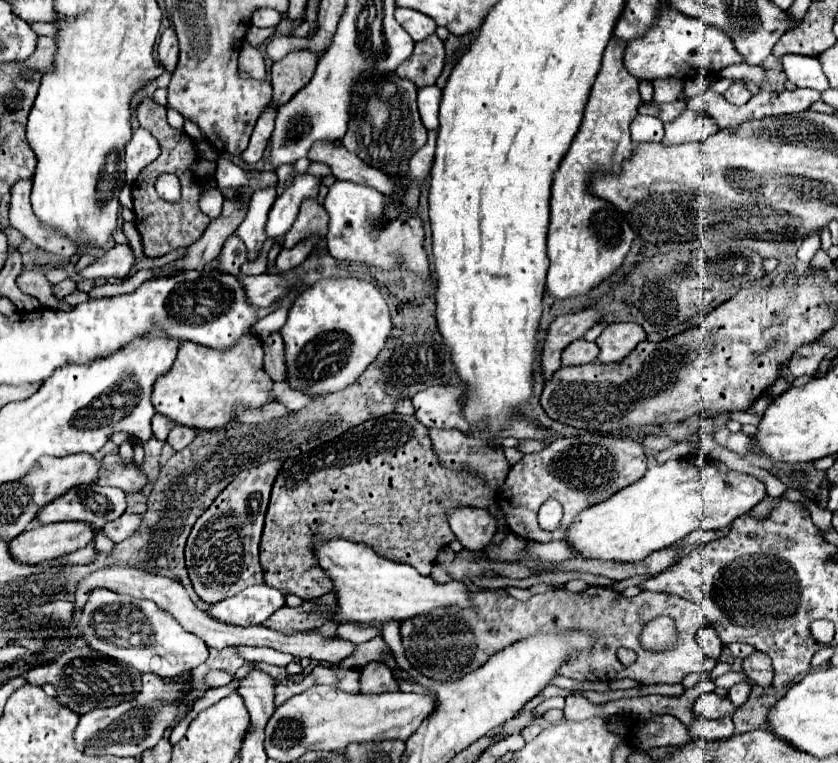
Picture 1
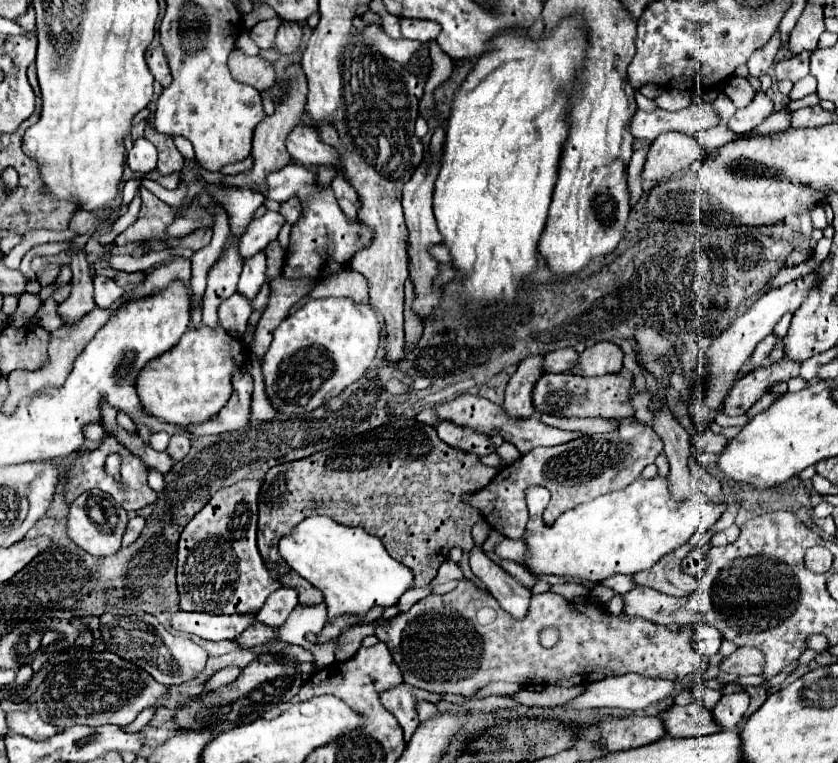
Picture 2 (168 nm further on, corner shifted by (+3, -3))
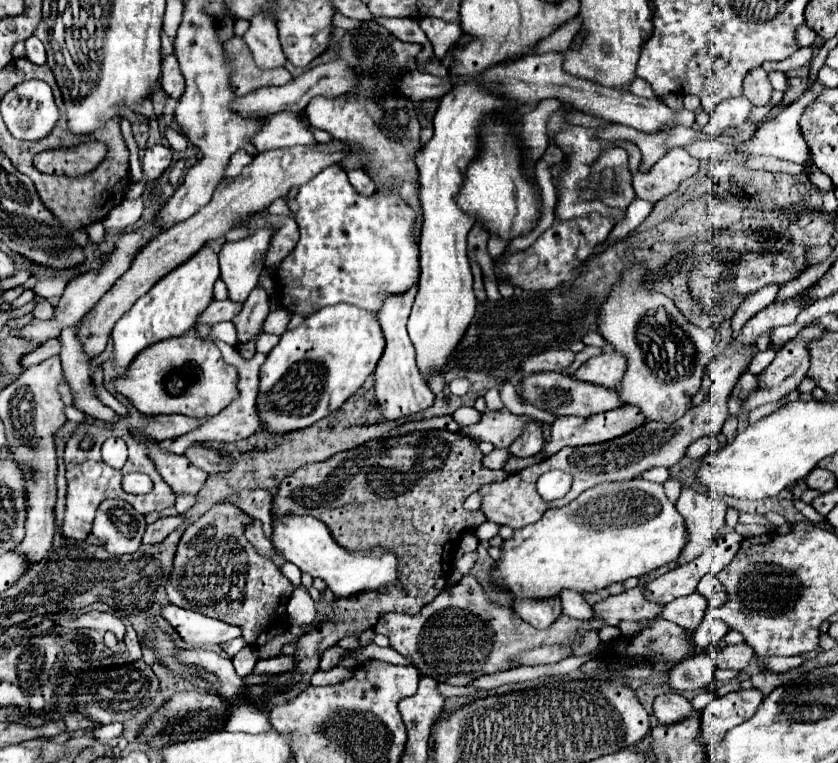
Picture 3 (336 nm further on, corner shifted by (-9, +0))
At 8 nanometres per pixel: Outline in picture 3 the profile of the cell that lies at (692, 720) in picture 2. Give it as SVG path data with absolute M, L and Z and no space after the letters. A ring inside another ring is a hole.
M678 692L660 694L654 700L654 716L660 724L674 724L688 718L694 712L692 704Z

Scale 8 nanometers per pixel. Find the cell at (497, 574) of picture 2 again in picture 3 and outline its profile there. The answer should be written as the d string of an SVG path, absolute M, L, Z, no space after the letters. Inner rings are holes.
M552 598L552 600L514 600L514 610L516 614L532 624L534 628L550 628L562 614L562 604L560 598Z

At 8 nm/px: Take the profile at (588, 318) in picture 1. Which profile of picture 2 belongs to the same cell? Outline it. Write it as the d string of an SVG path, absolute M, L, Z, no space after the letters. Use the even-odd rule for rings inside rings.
M536 353L526 357L520 365L518 371L512 375L508 387L506 387L506 401L504 401L504 411L512 411L512 415L520 417L530 417L534 413L534 403L532 403L532 389L538 383L538 379L544 375L544 353Z

